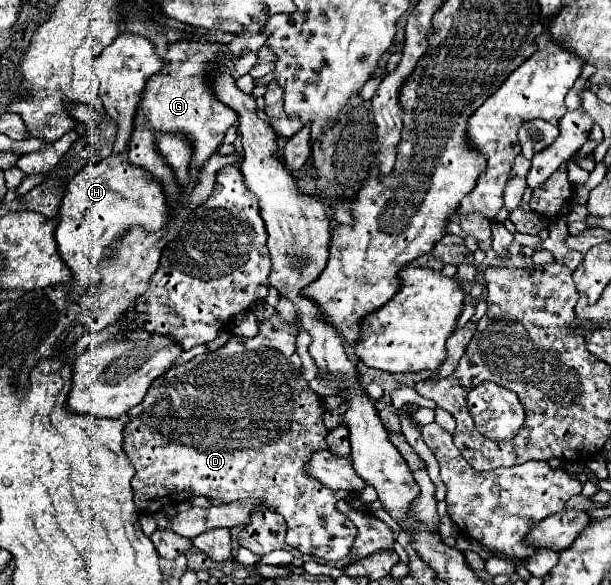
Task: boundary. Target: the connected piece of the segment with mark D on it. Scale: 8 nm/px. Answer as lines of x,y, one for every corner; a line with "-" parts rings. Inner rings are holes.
276,313
270,319
264,319
264,321
258,323
258,335
256,337
244,339
244,337
234,335
218,351
208,351
204,355
194,357
192,361
188,361
184,365
174,365
172,369
168,369
166,373
156,377
156,381
150,385
144,401
140,405
132,407
132,411
128,411
130,421
126,423
126,429
124,429
124,453
130,457
130,461
136,469
136,475
132,477
132,489
134,489
134,505
136,505
138,513
142,513
142,515
158,513
158,511
166,509
168,505
178,505
178,503
186,501
186,495
190,495
190,497
202,495
202,497
208,497
208,499
222,499
224,503
238,501
238,499
260,499
264,505
278,511
286,519
286,525
288,525
286,543
290,547
298,549
304,555
320,557
320,559
326,559
326,561
338,561
338,559
344,559
348,555
348,551
354,543
354,537
356,537
356,525
352,525
352,521
346,515
336,511
336,501
348,497
349,493
344,490
328,489
328,487
320,485
320,481
316,481
316,479
308,477
308,473
304,473
304,465
308,463
308,457
312,457
312,453
316,449
326,449
324,439
326,439
328,429
326,429
324,419
322,419
322,415
326,411
322,401
310,389
308,381
304,381
300,377
302,361
296,353
296,337
298,337
300,331
302,331
300,325
286,323

